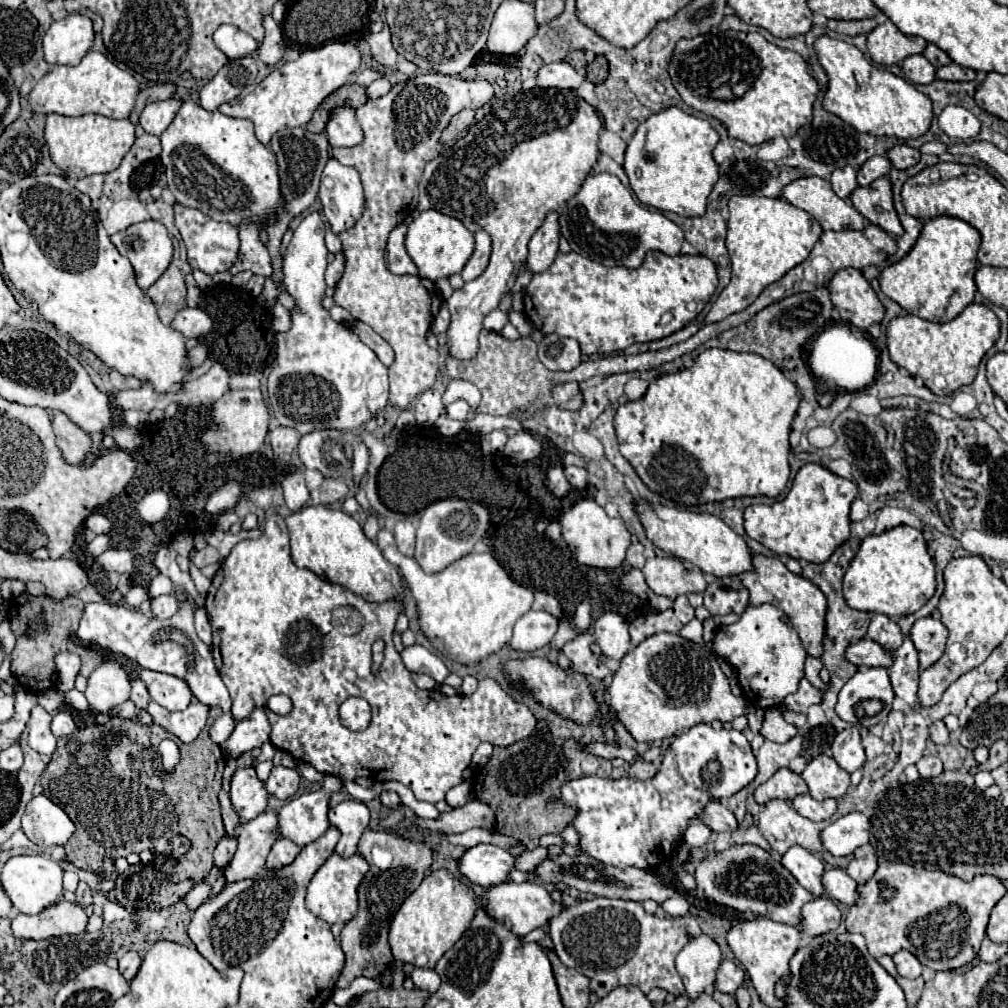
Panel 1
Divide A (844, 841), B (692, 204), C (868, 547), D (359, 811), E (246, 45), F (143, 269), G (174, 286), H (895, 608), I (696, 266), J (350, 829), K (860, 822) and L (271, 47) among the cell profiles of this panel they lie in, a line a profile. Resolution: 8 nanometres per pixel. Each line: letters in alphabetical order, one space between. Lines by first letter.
A K
B
C H
D J
E
F
G
I
L

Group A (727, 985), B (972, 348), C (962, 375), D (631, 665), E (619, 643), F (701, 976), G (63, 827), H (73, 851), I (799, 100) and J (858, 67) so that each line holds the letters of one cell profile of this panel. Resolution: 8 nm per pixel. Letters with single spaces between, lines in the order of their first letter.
A
B C
D
E
F
G
H
I
J

